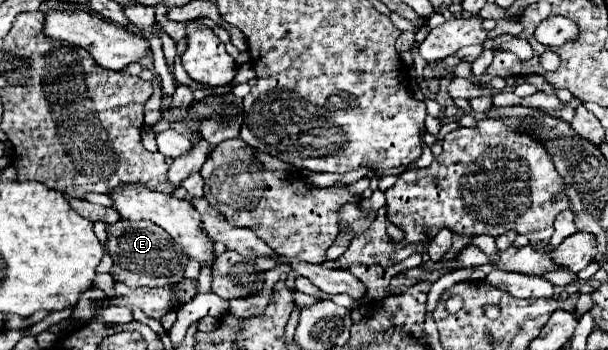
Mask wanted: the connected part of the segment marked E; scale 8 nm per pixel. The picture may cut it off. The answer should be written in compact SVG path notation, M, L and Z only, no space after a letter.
M123 221L107 225L107 251L113 257L111 275L129 287L163 287L183 279L187 255L153 221Z

